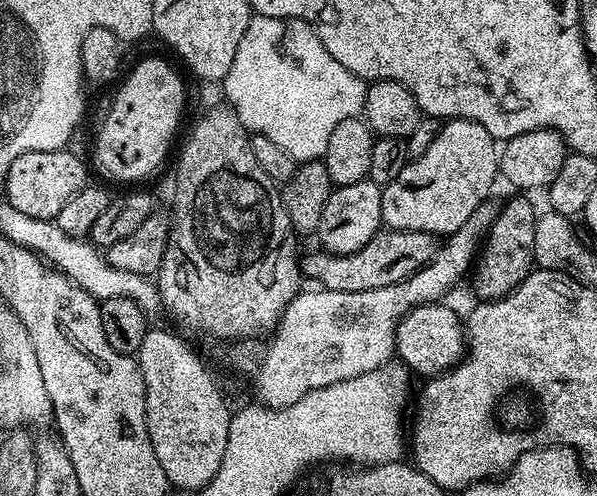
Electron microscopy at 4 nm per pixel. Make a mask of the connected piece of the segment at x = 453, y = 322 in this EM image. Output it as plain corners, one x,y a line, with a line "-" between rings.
446,302
426,303
420,307
415,307
407,316
399,323
399,328
395,334
395,349
398,358
404,367
416,376
434,377
442,375
443,372
451,370
462,360
465,354
465,327
455,316
455,311
451,307
446,307

